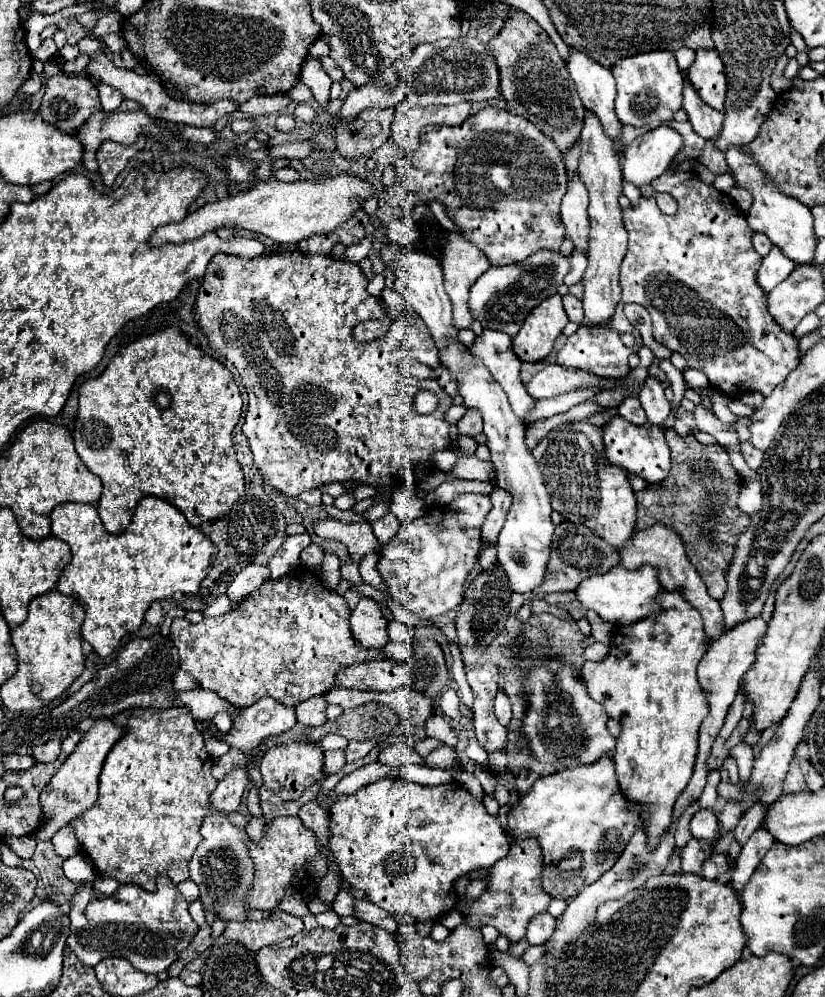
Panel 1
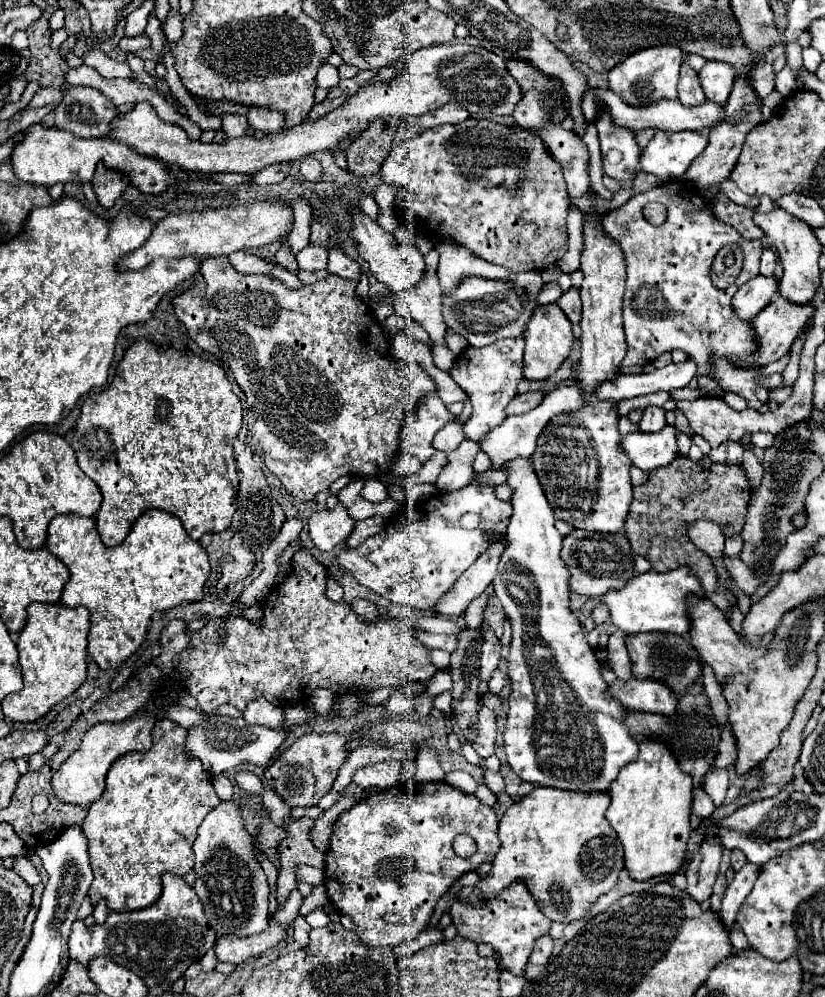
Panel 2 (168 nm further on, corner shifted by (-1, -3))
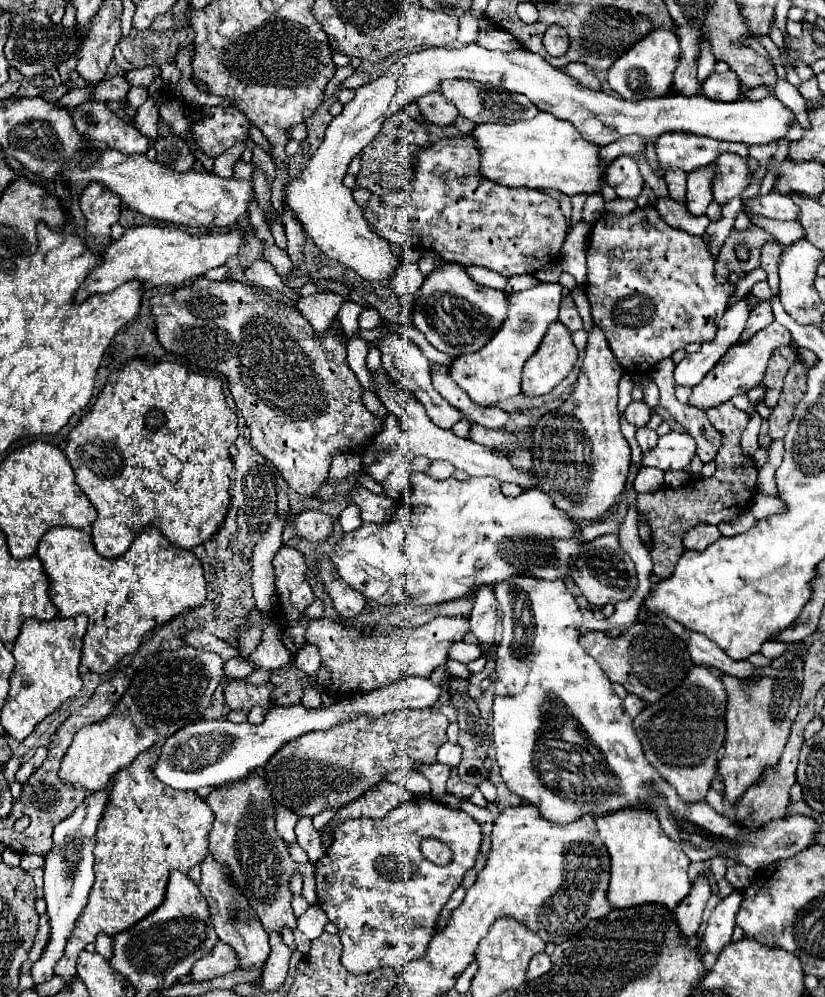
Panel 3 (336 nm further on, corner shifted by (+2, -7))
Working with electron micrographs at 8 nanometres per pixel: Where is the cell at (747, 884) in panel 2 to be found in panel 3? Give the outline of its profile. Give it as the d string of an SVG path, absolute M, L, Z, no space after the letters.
M734 890L730 896L722 898L718 906L714 908L714 912L710 914L708 926L702 936L708 952L718 954L730 944L730 936L736 926L736 912L740 908L740 902L742 902L742 892Z

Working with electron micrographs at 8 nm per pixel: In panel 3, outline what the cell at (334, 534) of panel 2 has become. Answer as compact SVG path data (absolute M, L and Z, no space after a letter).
M306 510L306 512L298 514L294 520L290 520L290 524L284 528L282 538L284 538L284 542L290 540L296 530L302 538L322 544L332 538L332 534L334 534L332 526L334 526L334 518L330 514L322 514L318 510Z

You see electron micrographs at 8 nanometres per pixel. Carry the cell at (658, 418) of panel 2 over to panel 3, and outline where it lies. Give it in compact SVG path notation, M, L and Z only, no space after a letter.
M644 426L644 428L638 428L638 430L636 430L636 440L638 440L638 444L640 444L640 450L646 452L646 450L654 448L654 444L658 442L658 434L656 434L656 430Z

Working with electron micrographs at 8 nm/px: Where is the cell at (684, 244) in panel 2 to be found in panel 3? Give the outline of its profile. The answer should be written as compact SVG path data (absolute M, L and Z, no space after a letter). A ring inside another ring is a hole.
M644 206L644 208L636 208L632 210L628 216L602 216L594 228L592 228L592 236L590 236L590 246L588 246L588 284L586 284L586 294L590 298L590 306L592 306L592 318L596 324L600 324L606 332L606 338L608 338L608 344L614 352L614 356L618 358L620 366L624 368L624 372L628 374L642 374L642 372L648 372L648 368L652 368L654 364L658 364L658 360L662 358L668 358L672 356L676 350L680 348L686 348L688 344L692 342L712 342L714 336L716 336L716 314L722 314L726 308L728 308L728 300L730 296L734 294L736 290L736 284L734 282L726 282L726 284L718 284L714 280L714 256L712 252L708 250L708 244L702 236L694 236L694 234L688 234L684 230L678 230L678 228L670 228L662 216L658 214L658 210L654 206ZM642 216L646 216L650 220L650 224L642 224Z

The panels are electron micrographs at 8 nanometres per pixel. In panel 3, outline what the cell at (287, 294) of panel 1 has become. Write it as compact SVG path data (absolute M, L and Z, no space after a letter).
M198 276L192 284L188 286L182 286L170 294L156 294L150 302L152 302L152 312L156 316L156 334L158 334L158 340L160 344L168 350L168 352L174 352L178 356L184 356L188 362L196 364L198 368L208 368L208 370L214 370L214 372L220 372L228 378L228 388L234 396L234 402L238 406L238 410L242 412L244 420L246 420L246 428L250 432L250 446L256 448L256 452L260 452L266 460L270 460L274 464L274 468L282 474L282 478L286 480L286 484L296 490L300 496L304 498L312 498L318 494L322 482L326 480L328 476L328 470L330 470L330 464L332 464L332 458L334 454L338 452L358 452L356 448L362 448L366 446L368 442L372 442L380 432L382 432L382 420L378 416L374 416L372 412L366 410L366 406L362 404L362 394L364 394L364 388L362 384L358 382L356 374L350 370L348 362L346 362L346 350L344 350L344 340L342 340L342 326L340 326L340 318L336 316L330 326L318 334L312 324L294 308L294 306L288 306L284 302L278 302L274 300L272 296L268 296L262 288L256 288L256 286L248 286L248 284L242 284L242 282L234 282L234 280L224 280L220 284L220 324L218 324L218 334L210 334L210 280L204 278L204 276Z

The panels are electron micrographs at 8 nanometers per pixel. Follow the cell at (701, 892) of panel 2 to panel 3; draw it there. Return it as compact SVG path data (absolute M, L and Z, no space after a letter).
M700 874L692 884L690 894L674 910L676 912L676 922L682 928L684 936L690 938L690 936L696 934L708 898L710 898L710 880L708 880L706 874Z

